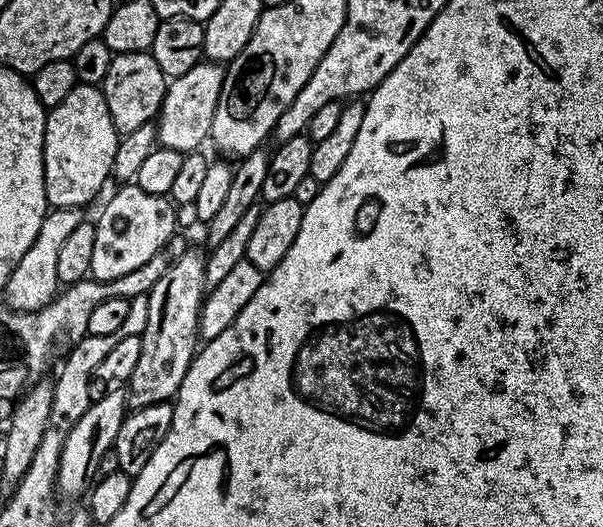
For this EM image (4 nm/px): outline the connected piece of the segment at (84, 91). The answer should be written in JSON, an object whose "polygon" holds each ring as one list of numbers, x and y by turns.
{"polygon":[[76,84,62,102,47,112,45,138,43,139,43,173,45,194,51,208,83,208,103,188,106,180,112,179,113,158,117,154,121,133,109,118,109,106,105,106,102,87,94,84]]}

